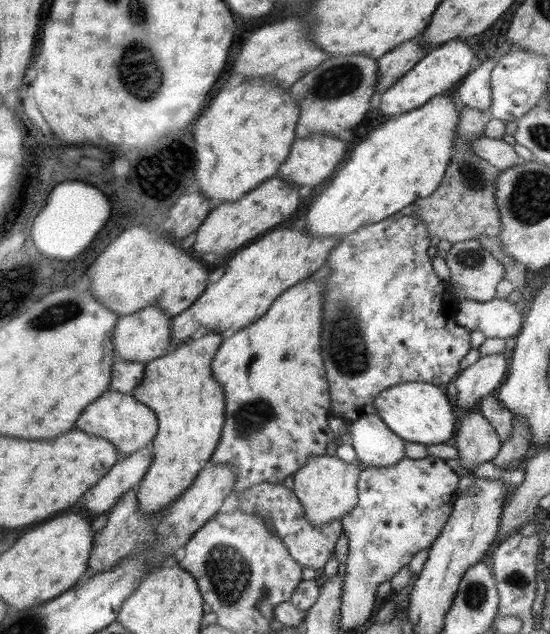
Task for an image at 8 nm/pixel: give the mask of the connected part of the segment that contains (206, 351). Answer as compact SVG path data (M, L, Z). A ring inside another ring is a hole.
M209 331L199 338L189 338L167 355L154 358L146 364L143 379L130 393L137 401L150 407L158 419L158 432L151 443L152 460L147 473L136 488L139 512L145 516L157 514L171 505L171 502L175 502L193 484L193 480L210 461L211 454L219 443L225 423L226 405L222 383L213 377L211 362L225 338L222 333Z

